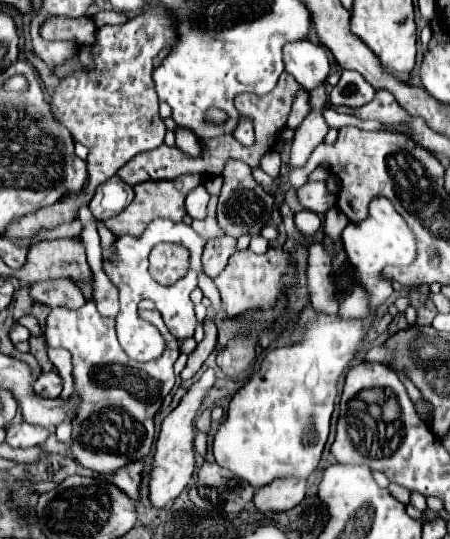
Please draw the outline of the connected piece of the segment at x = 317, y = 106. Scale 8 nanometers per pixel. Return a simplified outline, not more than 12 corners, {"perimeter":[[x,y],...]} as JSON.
{"perimeter":[[324,87],[310,93],[314,111],[292,139],[290,165],[304,165],[328,133]]}

